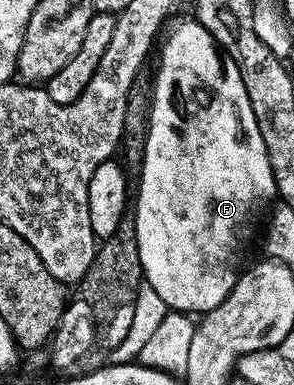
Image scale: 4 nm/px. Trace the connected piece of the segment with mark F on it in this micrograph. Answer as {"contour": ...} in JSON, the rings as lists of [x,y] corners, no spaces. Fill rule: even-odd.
{"contour":[[[198,21],[180,22],[172,31],[170,30],[163,35],[158,46],[160,59],[156,62],[156,74],[154,73],[152,78],[152,111],[150,112],[148,139],[145,144],[144,165],[138,177],[140,195],[136,199],[134,198],[138,256],[141,257],[143,281],[152,286],[154,292],[158,292],[158,296],[162,296],[164,303],[173,311],[183,312],[189,316],[200,316],[218,308],[218,304],[222,304],[222,300],[226,300],[226,296],[230,296],[230,288],[234,288],[238,271],[241,269],[240,253],[244,250],[244,242],[251,240],[252,233],[256,230],[256,218],[262,217],[261,219],[263,219],[266,211],[273,205],[274,199],[277,197],[276,181],[272,175],[270,156],[266,152],[262,132],[258,132],[258,120],[254,120],[254,108],[250,108],[250,96],[246,96],[246,88],[242,84],[242,76],[238,72],[234,60],[225,55],[210,36],[208,29]]]}

